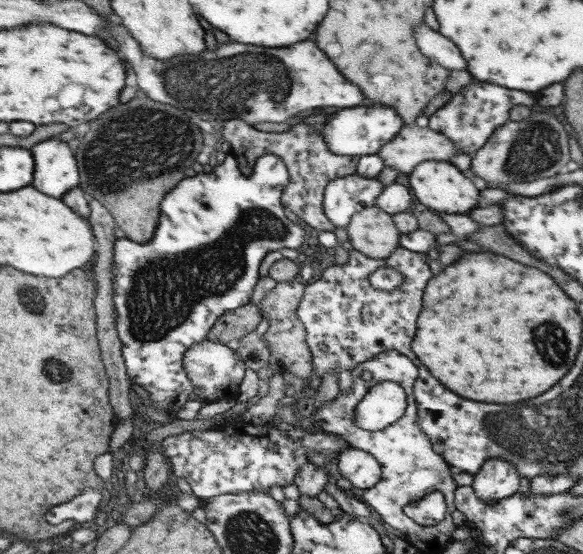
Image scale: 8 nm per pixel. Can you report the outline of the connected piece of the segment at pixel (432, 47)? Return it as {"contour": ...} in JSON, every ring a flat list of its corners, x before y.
{"contour":[[423,22,422,25,418,25,414,29,414,33,422,51,429,58,436,60,438,65,444,66,449,71,467,67,465,59,461,57,459,49,453,45,453,41,443,37,429,23]]}

